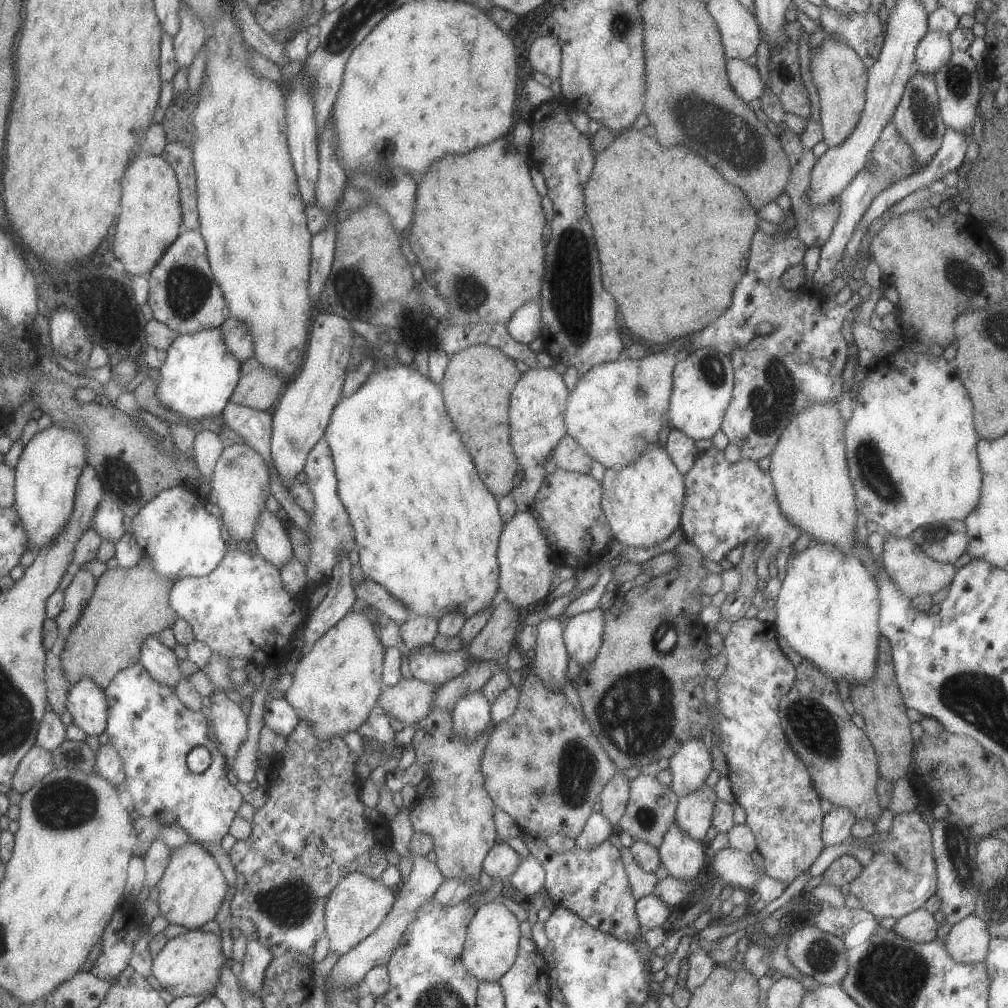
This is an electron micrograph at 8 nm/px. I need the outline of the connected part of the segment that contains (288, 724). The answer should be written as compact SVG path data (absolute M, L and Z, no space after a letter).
M284 697L265 702L263 721L264 726L282 737L287 737L300 722L293 706Z

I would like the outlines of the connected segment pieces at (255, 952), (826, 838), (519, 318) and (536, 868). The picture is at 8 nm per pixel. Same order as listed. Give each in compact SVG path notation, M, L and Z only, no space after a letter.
M253 936L248 938L245 954L240 962L241 972L238 978L238 986L249 994L259 995L263 985L264 971L271 962L271 952L259 940Z
M832 806L831 810L822 816L821 841L824 847L848 841L855 820L855 816L849 810L841 806Z
M537 294L533 300L525 302L511 314L507 322L506 330L509 337L520 344L529 345L538 337L541 337L541 296Z
M532 855L527 856L517 864L507 883L530 900L544 887L543 866Z

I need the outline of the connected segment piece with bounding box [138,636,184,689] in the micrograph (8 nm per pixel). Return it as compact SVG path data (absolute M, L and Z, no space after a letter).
M147 636L139 646L138 663L153 680L157 680L159 684L167 684L171 689L184 678L177 662L172 650L163 646L154 636Z

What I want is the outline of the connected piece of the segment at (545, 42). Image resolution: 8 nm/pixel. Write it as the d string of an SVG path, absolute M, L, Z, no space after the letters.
M538 36L531 42L527 61L535 73L543 74L550 81L558 80L560 74L561 46L553 36Z

